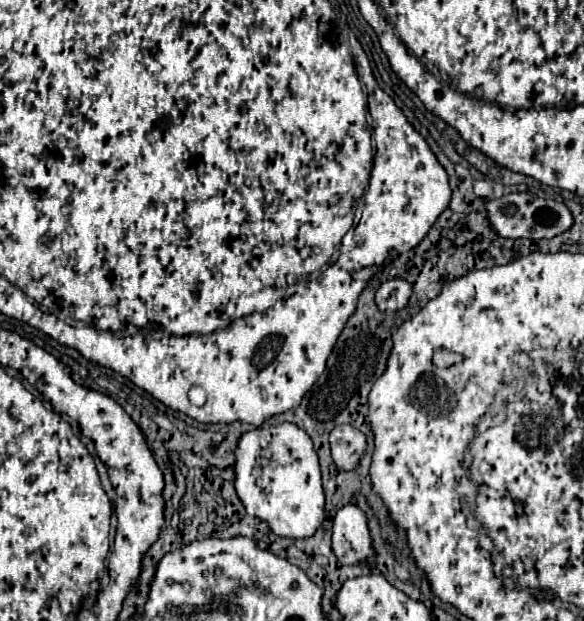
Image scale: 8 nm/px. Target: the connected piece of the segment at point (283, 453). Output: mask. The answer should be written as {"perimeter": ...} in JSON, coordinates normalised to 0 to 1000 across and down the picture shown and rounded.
{"perimeter":[[[483,680],[473,686],[418,696],[408,709],[401,734],[404,734],[404,747],[401,747],[404,795],[428,831],[459,841],[462,853],[486,866],[503,866],[503,870],[527,866],[545,853],[545,847],[555,837],[555,789],[545,754],[545,734],[534,721],[534,709],[527,705],[527,699],[521,699],[521,692],[493,680]]]}

